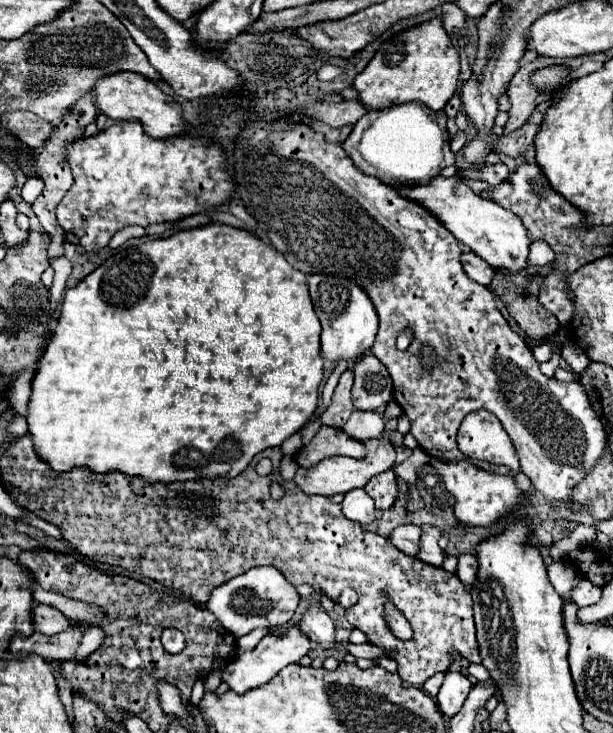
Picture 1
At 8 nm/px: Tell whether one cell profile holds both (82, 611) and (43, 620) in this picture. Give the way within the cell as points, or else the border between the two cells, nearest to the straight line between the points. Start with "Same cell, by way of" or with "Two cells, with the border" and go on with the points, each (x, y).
Two cells, with the border (35, 603), (48, 604), (49, 606), (54, 606), (55, 608), (58, 608), (58, 610), (60, 610), (67, 618), (69, 618), (69, 620), (71, 620)

